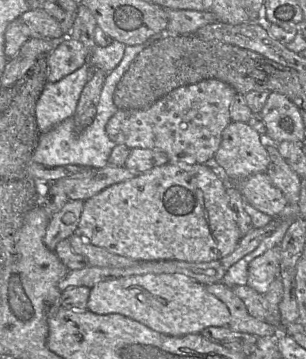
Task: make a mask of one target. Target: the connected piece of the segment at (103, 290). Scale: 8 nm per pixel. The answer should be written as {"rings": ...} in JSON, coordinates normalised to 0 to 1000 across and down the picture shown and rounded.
{"rings":[[[464,763],[333,783],[294,802],[284,864],[320,877],[395,875],[510,925],[569,939],[654,930],[680,911],[742,911],[752,897],[742,852],[686,819],[667,794],[595,763]]]}

